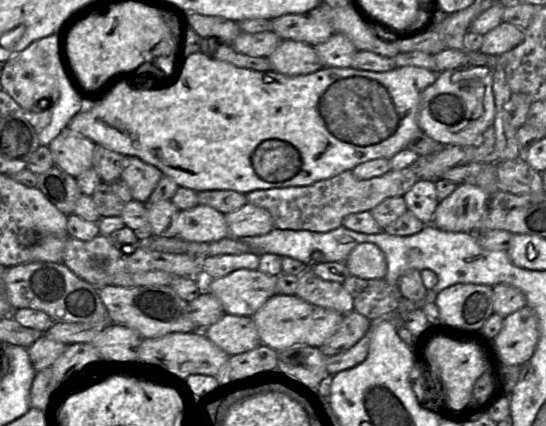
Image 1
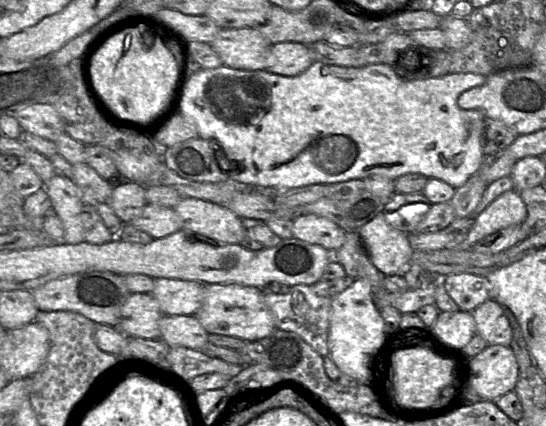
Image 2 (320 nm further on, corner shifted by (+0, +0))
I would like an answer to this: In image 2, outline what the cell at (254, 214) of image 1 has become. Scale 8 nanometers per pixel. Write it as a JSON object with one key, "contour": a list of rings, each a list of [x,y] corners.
{"contour":[[[183,197],[174,207],[182,227],[225,244],[240,244],[247,235],[246,221],[229,208],[211,201]]]}

